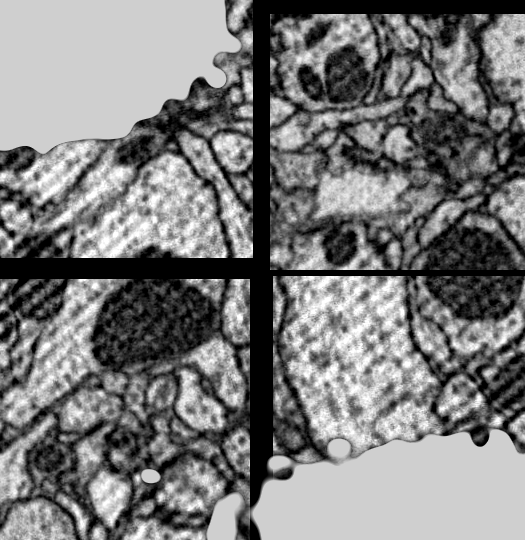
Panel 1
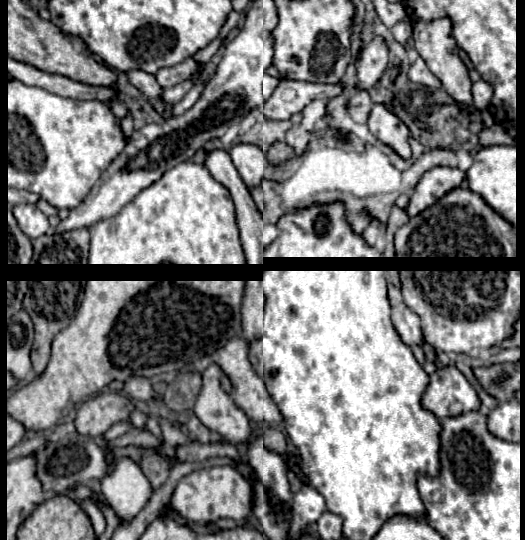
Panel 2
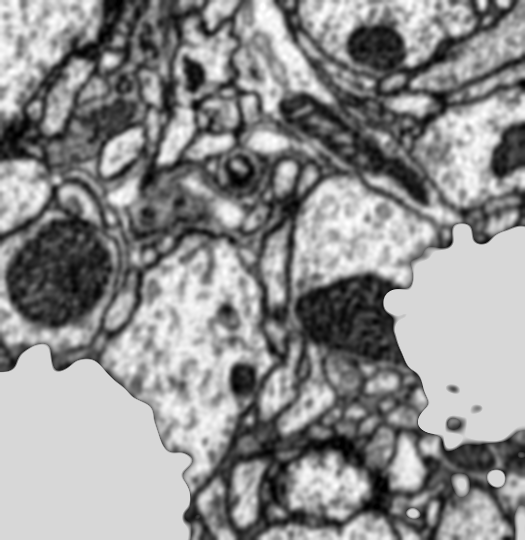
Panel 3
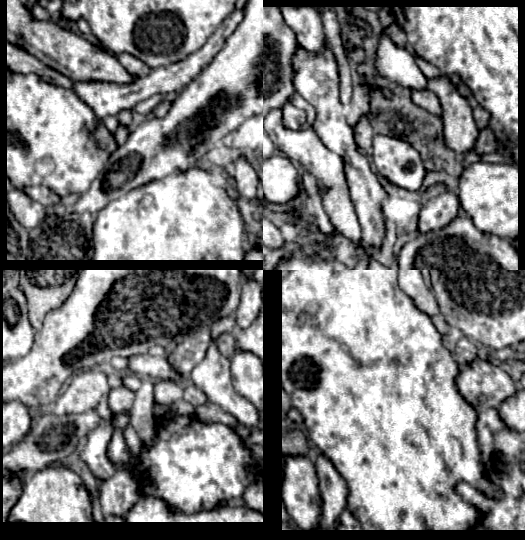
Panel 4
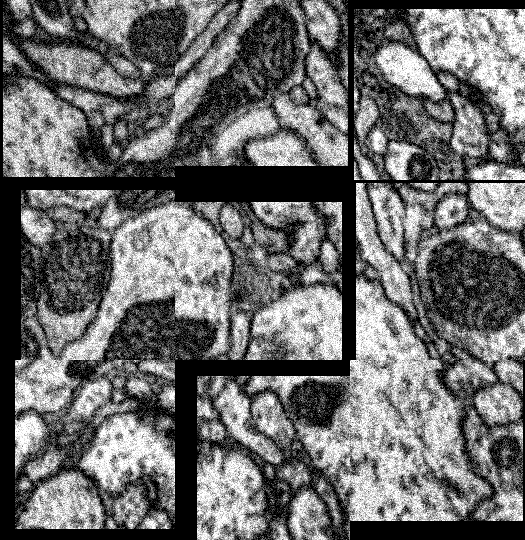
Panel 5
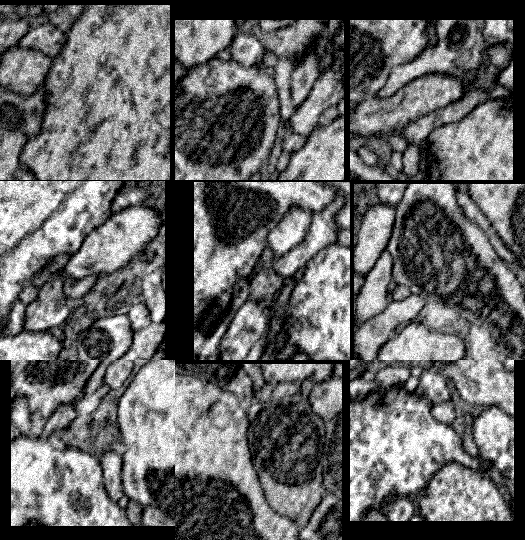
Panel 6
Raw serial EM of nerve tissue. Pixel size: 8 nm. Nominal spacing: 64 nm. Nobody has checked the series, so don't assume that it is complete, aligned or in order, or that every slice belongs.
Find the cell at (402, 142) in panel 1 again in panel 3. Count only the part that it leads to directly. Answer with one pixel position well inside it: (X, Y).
(123, 148)

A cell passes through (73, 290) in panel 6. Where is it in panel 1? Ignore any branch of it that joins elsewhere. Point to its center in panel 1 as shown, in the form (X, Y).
(437, 102)

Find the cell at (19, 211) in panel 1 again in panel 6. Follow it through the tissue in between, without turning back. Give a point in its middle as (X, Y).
(328, 398)

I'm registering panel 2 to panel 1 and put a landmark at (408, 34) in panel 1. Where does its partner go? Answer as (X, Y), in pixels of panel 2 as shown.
(392, 6)

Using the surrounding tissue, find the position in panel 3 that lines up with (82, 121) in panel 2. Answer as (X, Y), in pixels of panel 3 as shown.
(449, 127)

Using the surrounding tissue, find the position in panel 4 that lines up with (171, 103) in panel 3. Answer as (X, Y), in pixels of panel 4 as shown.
(345, 109)

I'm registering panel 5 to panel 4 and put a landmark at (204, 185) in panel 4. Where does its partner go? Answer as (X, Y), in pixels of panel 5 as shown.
(189, 217)

